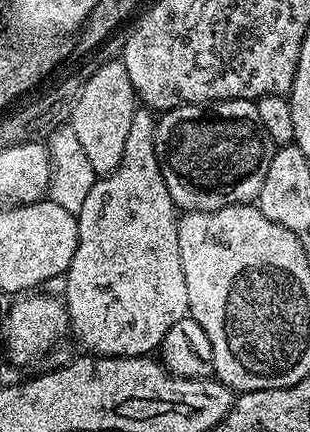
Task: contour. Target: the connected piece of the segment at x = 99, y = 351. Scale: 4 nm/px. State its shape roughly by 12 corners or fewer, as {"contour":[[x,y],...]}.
{"contour":[[138,108],[77,210],[72,333],[149,356],[189,313],[179,211]]}

